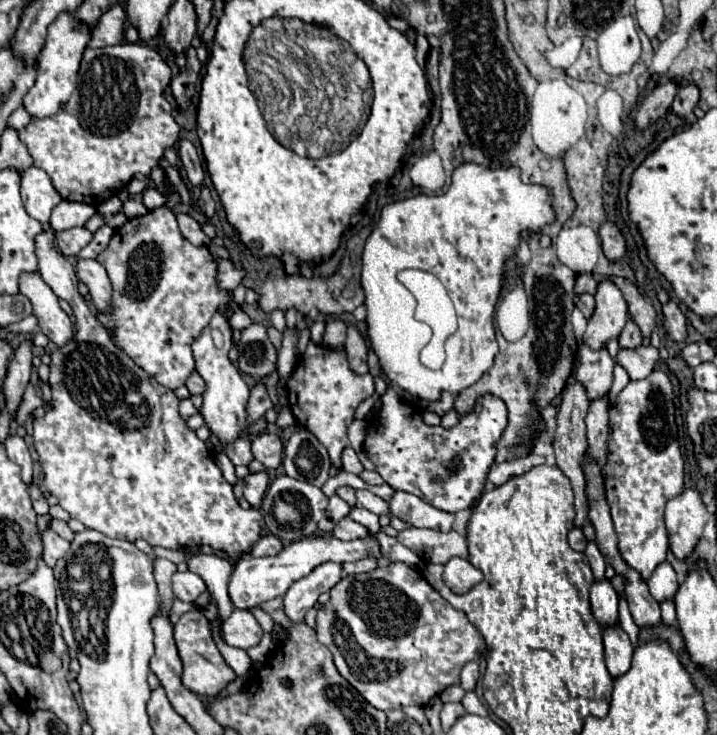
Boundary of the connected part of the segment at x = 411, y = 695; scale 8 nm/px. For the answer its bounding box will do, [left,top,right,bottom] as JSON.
[317,563,485,711]

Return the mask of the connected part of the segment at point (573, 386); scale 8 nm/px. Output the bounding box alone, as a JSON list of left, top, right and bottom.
[553,381,589,527]

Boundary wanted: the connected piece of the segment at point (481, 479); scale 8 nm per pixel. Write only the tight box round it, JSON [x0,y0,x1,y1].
[363,387,507,513]

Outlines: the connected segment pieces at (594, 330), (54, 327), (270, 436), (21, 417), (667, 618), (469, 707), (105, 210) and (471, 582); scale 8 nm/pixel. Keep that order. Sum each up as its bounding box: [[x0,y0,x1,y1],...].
[[583,279,627,349],[21,275,73,347],[253,433,283,469],[17,382,41,425],[661,599,675,625],[461,691,488,716],[97,194,122,216],[443,557,483,595]]

